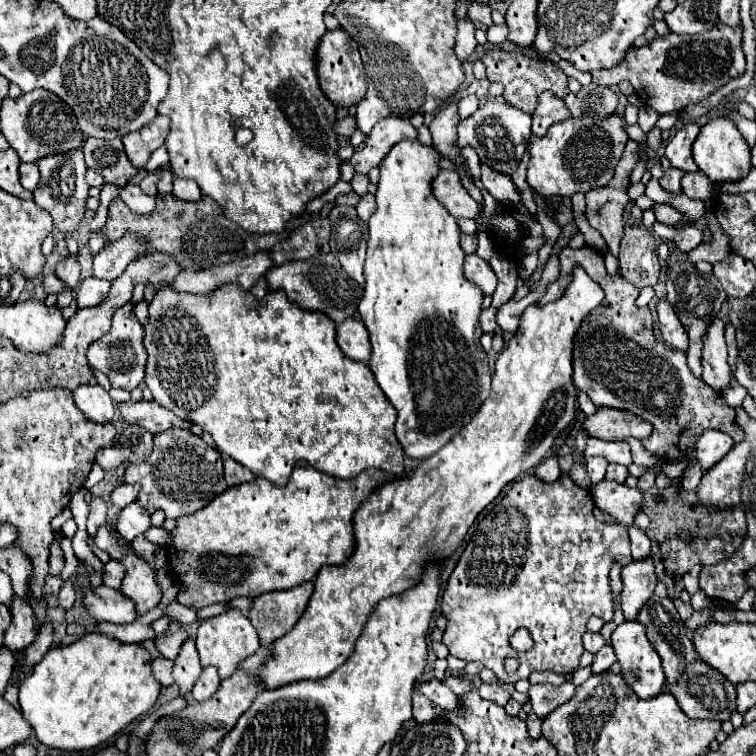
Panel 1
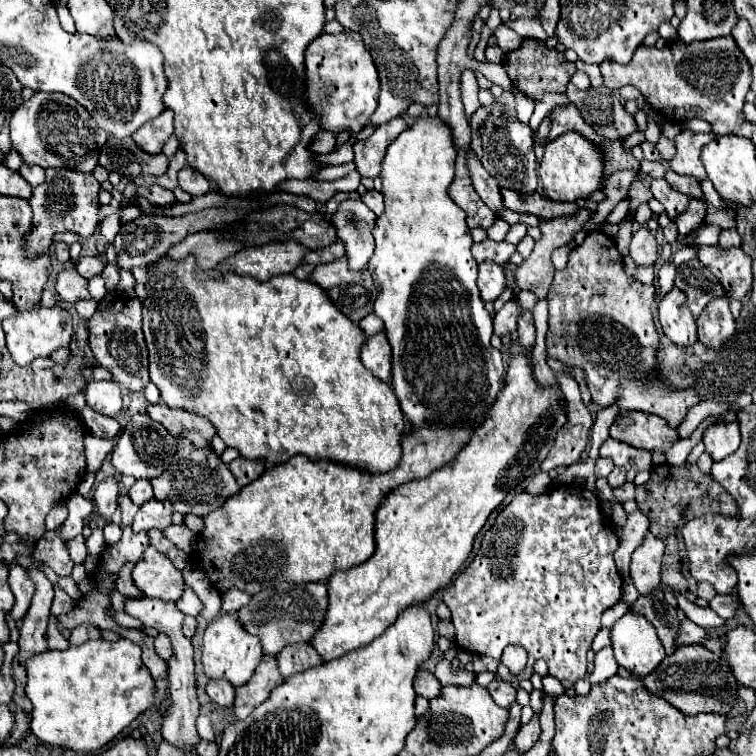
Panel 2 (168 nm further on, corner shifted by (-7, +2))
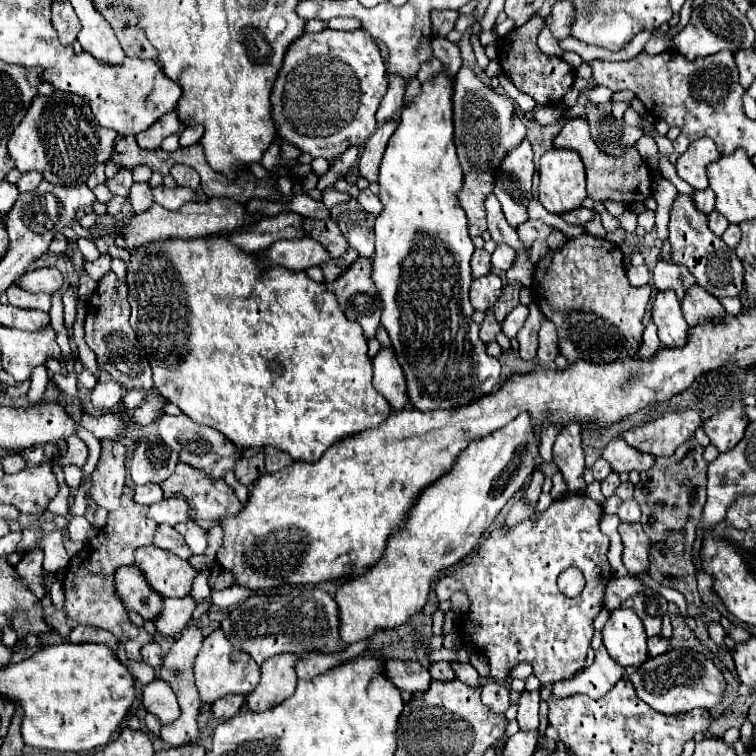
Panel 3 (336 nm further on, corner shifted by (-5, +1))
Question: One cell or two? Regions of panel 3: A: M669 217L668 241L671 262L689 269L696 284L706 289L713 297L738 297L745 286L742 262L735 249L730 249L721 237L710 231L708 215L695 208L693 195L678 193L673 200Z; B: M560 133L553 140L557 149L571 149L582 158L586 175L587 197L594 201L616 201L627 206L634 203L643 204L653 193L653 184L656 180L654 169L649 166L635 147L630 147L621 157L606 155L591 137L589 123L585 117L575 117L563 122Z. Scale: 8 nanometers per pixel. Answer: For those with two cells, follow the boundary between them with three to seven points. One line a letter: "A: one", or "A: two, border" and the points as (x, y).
A: one
B: one

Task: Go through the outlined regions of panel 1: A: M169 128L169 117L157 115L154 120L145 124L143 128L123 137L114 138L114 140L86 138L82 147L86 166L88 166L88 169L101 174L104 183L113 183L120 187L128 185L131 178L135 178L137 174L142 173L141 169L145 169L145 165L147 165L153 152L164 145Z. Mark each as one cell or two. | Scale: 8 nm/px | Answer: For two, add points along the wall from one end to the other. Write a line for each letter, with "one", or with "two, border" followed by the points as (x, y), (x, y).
A: two, border (122, 137), (124, 152), (128, 159), (140, 169)

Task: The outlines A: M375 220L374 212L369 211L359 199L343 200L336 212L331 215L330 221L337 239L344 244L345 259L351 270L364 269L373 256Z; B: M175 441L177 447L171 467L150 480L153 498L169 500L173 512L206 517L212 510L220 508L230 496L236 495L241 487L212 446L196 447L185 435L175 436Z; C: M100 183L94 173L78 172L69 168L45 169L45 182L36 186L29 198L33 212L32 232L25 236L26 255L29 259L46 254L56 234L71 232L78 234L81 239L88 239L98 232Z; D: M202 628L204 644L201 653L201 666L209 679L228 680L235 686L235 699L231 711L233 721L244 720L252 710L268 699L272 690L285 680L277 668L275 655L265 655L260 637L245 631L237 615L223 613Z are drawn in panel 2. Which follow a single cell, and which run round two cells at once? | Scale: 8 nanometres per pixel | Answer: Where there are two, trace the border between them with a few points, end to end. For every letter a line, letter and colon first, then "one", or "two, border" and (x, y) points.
A: one
B: one
C: one
D: two, border (264, 654), (250, 678), (245, 683), (235, 687)

